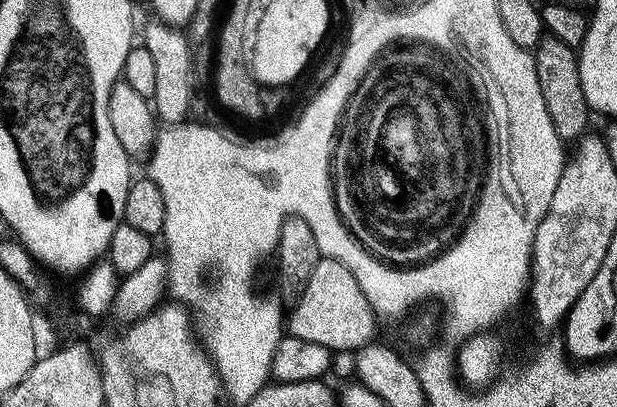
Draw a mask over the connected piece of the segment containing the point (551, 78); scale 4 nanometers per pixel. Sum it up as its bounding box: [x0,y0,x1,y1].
[533,34,593,141]

